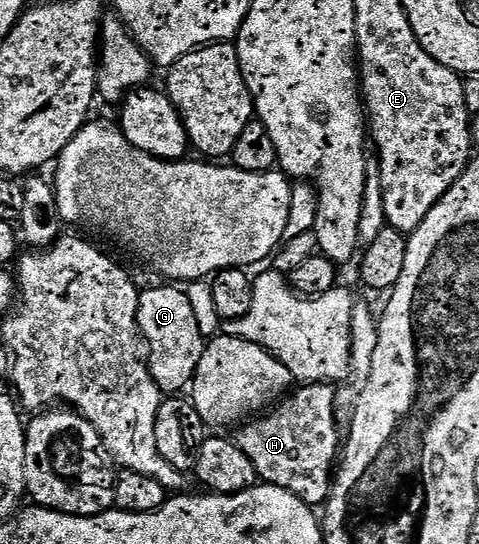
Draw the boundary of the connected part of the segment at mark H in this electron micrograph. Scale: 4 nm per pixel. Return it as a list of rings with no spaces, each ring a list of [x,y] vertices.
[[[302,384],[297,388],[298,391],[295,389],[289,396],[283,397],[265,416],[255,417],[239,425],[236,430],[238,435],[233,435],[232,440],[240,452],[252,460],[252,468],[256,468],[259,479],[265,485],[284,488],[297,494],[311,508],[322,508],[330,500],[332,483],[336,477],[336,463],[340,458],[338,418],[334,415],[335,387],[330,384]]]

